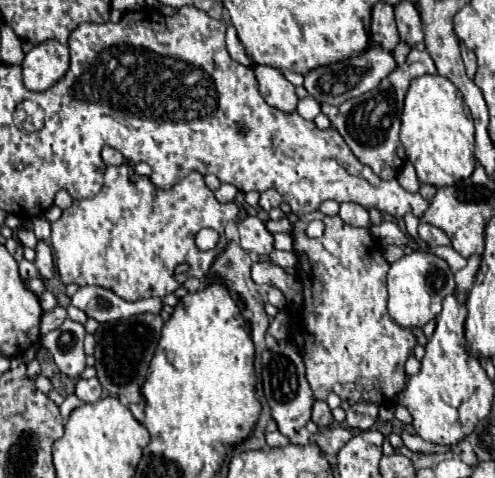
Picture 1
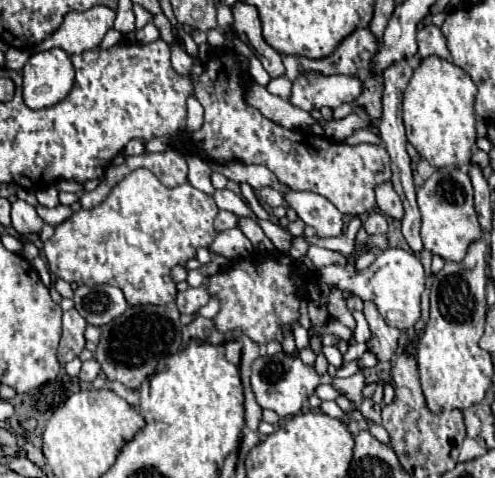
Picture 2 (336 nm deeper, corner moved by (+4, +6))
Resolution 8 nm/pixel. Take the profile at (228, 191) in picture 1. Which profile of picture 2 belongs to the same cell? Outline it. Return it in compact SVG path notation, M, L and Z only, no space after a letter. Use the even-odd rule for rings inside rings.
M188 157L188 167L190 167L190 171L188 171L188 181L190 181L196 189L204 191L206 195L214 195L216 189L214 189L212 181L210 181L210 175L212 175L210 165L208 165L206 161L200 161L200 157Z

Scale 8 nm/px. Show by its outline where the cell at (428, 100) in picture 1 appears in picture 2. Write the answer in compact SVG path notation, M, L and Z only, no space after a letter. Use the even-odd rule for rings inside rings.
M436 55L426 57L416 69L414 75L404 91L402 101L402 115L404 115L404 127L408 141L416 147L418 155L426 159L432 167L444 169L444 167L462 167L470 163L472 147L476 143L476 115L474 115L474 97L476 97L476 85L472 79L454 63L448 63Z

